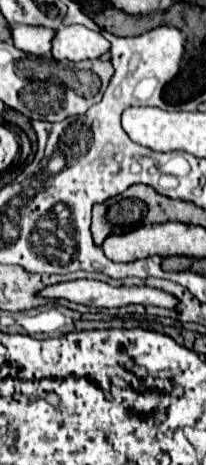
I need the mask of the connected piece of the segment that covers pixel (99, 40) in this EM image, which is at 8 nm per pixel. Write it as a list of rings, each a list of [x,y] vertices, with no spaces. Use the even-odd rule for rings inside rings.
[[[63,26],[57,30],[53,38],[53,58],[61,62],[101,58],[109,52],[109,48],[109,40],[105,40],[99,32],[93,32],[85,26]]]

